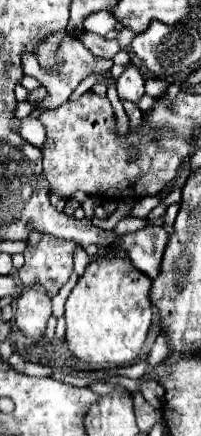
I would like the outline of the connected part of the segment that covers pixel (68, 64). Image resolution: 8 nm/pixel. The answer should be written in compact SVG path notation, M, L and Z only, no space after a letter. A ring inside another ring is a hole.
M66 35L58 50L58 65L54 71L43 71L36 59L32 54L24 54L22 57L22 67L26 75L32 76L37 80L40 80L42 86L46 86L48 90L48 96L40 102L40 108L38 110L50 110L50 108L56 108L60 104L64 104L68 100L68 88L76 88L86 76L90 74L102 74L102 72L108 72L112 68L112 62L110 60L104 60L104 58L98 58L94 56L78 38L70 35ZM66 84L74 84L74 86L66 86Z

